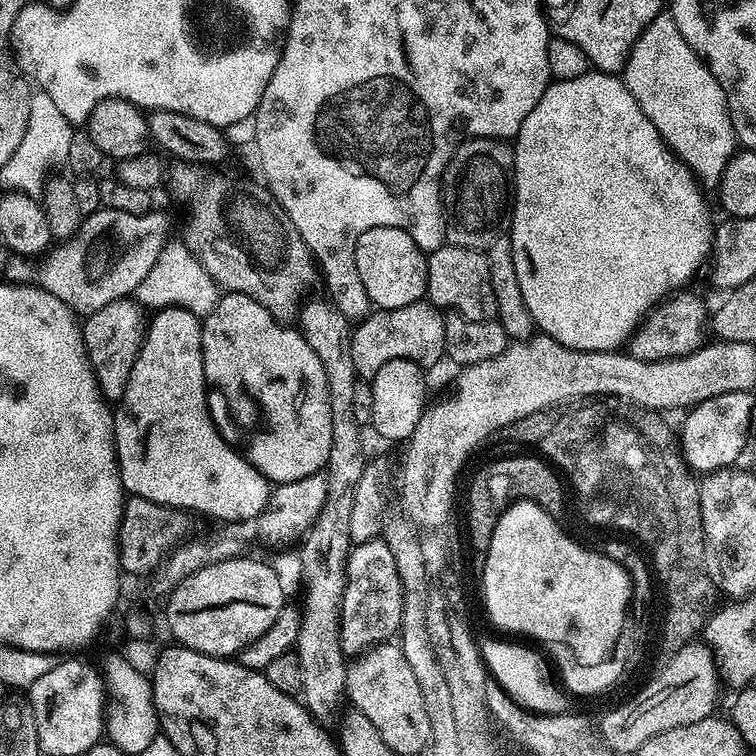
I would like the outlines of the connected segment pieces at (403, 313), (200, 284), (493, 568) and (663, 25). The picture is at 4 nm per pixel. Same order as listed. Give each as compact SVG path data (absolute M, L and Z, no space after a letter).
M427 299L414 302L410 306L398 306L398 310L379 310L369 311L353 327L352 330L352 353L354 354L354 370L361 381L371 382L374 374L386 366L386 362L391 360L413 360L421 368L431 369L431 364L436 364L445 355L444 343L446 342L446 330L444 329L445 313L434 307Z
M172 238L164 245L162 254L158 254L158 262L150 266L146 278L138 282L134 299L141 309L159 310L175 306L190 310L201 318L210 315L214 306L220 301L222 289L215 278L202 266L200 259L189 250L183 239Z
M520 498L509 503L502 518L498 518L498 526L494 526L494 538L490 538L490 546L482 556L482 560L484 560L484 568L482 568L484 608L488 611L493 626L501 628L504 632L517 632L520 635L516 635L517 637L529 636L533 641L539 637L558 638L564 644L572 644L576 650L582 650L586 654L586 658L600 658L600 652L608 652L608 634L606 632L610 632L616 626L616 612L629 612L632 596L631 578L628 576L627 570L623 568L621 561L608 559L603 553L592 548L591 550L586 548L580 552L579 546L556 525L555 519L557 519L555 515L545 511L542 506L529 498Z
M671 14L655 16L640 31L624 63L622 79L634 94L634 102L642 106L642 114L654 122L654 130L658 130L668 151L690 169L705 189L715 189L738 151L736 131L718 78L710 74L708 65L682 38L682 30L678 30Z

